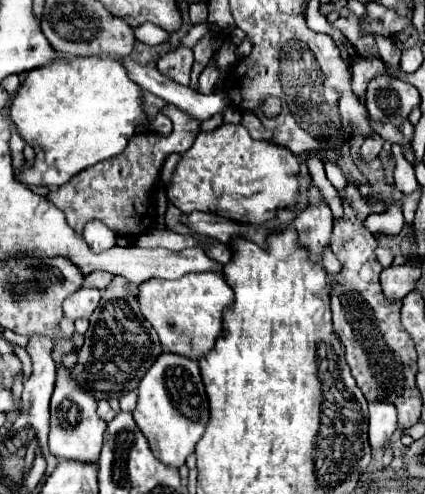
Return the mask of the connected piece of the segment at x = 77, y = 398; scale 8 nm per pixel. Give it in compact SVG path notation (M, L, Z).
M69 367L57 369L57 381L55 391L51 397L51 431L49 431L49 449L59 459L77 459L77 461L97 461L101 443L103 443L103 431L105 421L97 415L97 401L95 397L79 387L79 383L71 377Z

